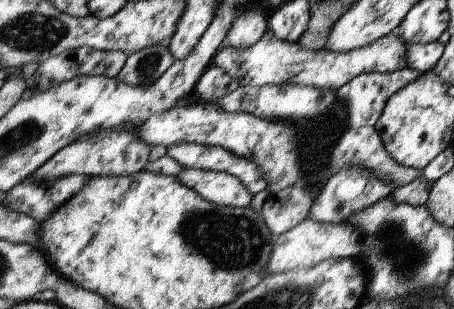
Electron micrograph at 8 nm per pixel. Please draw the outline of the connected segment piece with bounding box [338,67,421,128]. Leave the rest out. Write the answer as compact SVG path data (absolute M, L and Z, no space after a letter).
M406 67L392 74L390 72L388 74L376 74L376 72L360 74L354 80L346 82L338 90L338 100L342 102L342 96L344 96L344 106L348 110L350 126L352 128L374 126L388 98L420 77L421 73L418 70Z

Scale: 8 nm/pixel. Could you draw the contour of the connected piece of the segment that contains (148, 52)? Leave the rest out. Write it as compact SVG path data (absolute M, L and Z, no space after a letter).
M167 45L149 46L129 54L122 70L116 76L130 86L148 86L160 77L175 63Z

